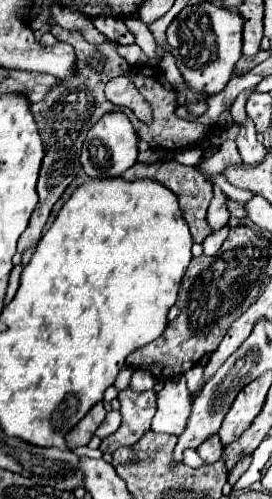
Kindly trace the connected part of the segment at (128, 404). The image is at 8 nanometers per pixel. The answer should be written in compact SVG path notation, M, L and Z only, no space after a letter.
M124 389L118 393L120 399L120 413L122 413L122 425L120 429L102 439L100 451L112 453L118 447L132 447L146 431L150 431L152 417L156 413L156 393L144 391L138 393L134 389Z

